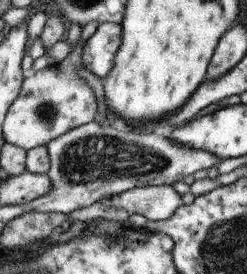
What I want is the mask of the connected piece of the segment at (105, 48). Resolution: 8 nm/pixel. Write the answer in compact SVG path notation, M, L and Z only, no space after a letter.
M113 23L98 25L94 34L86 40L81 53L84 68L103 80L107 71L111 68L120 41L120 25Z

